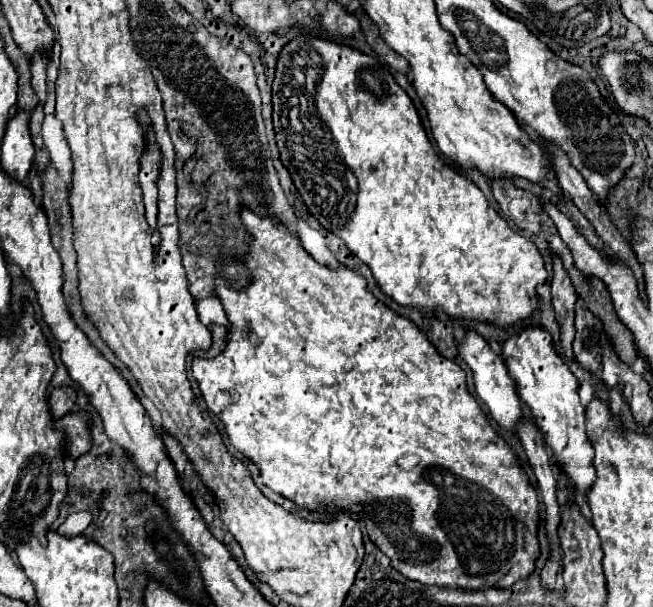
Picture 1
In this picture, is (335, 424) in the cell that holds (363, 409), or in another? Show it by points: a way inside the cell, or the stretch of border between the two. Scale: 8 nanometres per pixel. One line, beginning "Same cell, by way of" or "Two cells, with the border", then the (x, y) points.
Same cell, by way of (347, 418)

